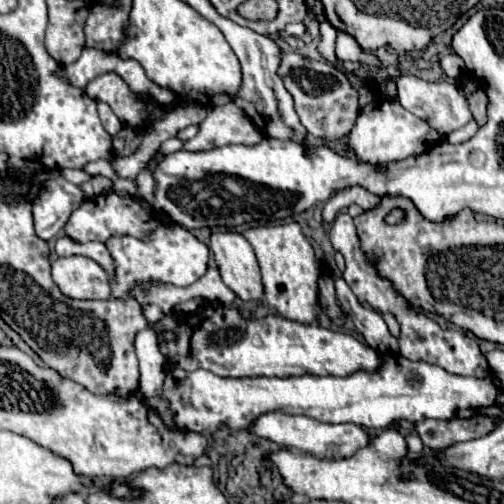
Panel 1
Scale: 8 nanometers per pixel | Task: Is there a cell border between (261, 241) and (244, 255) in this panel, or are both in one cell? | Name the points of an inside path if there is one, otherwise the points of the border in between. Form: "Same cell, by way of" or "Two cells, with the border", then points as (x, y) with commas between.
Two cells, with the border (243, 234), (244, 238), (250, 242), (258, 259), (262, 286), (264, 287), (262, 302)

